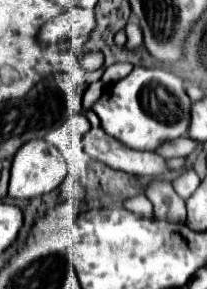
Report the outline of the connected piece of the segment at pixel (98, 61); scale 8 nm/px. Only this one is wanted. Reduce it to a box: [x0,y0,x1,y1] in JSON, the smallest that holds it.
[80,52,104,71]

